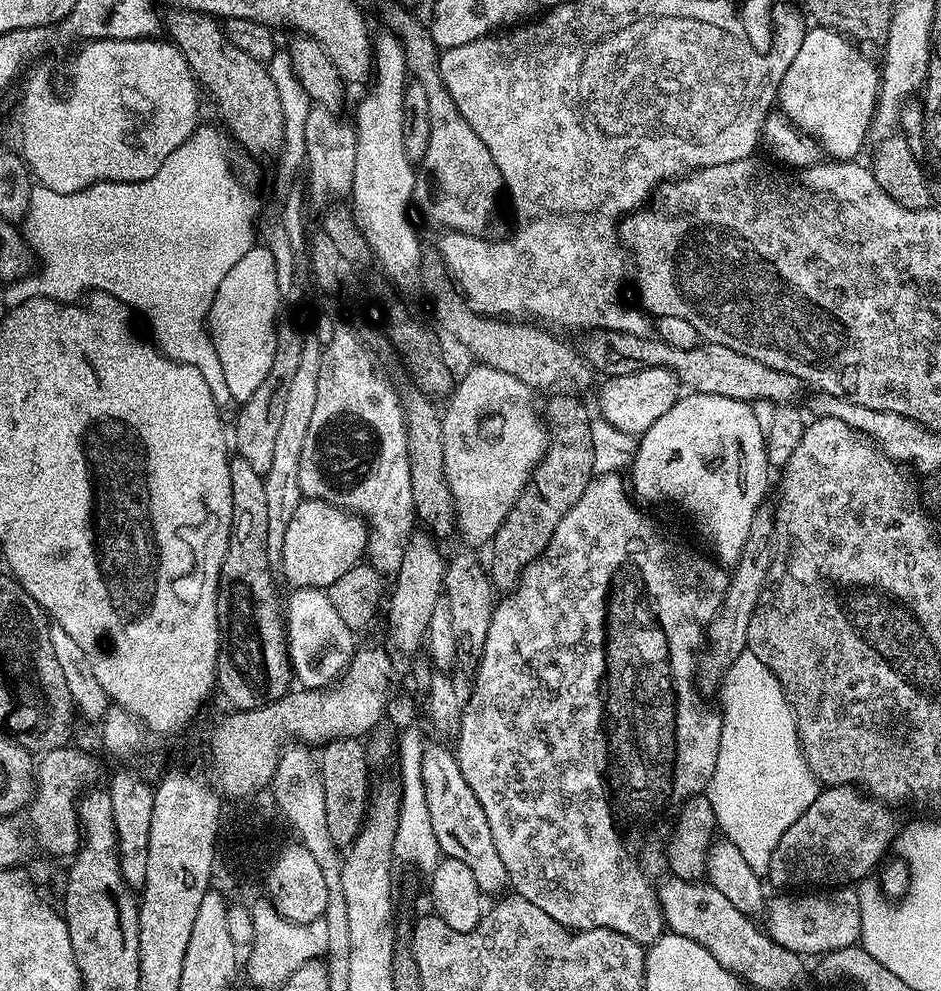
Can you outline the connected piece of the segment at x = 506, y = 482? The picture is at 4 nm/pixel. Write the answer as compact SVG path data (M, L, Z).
M472 364L471 367L465 372L464 376L457 379L453 390L447 397L448 404L446 408L440 414L441 432L442 432L442 460L443 460L443 476L445 482L449 487L451 496L454 502L454 512L456 519L456 532L458 536L461 536L463 544L472 550L478 550L478 547L489 545L492 541L494 534L498 530L498 526L506 518L506 514L511 510L514 502L517 500L517 496L520 492L523 492L525 485L531 480L532 472L539 464L541 458L545 454L545 450L548 446L548 431L547 425L543 421L539 407L536 408L537 395L535 391L529 387L528 384L522 382L512 374L507 374L506 371L496 370L493 367L488 367L485 364Z

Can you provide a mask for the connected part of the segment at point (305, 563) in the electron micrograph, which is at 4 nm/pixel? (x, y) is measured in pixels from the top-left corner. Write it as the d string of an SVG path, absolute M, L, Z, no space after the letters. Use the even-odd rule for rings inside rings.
M301 499L298 510L294 510L294 518L290 518L290 526L286 526L286 538L282 538L282 558L278 565L279 571L284 571L284 576L295 588L321 588L326 590L346 570L355 564L361 563L368 547L368 526L355 512L345 512L344 509L328 504L324 500Z

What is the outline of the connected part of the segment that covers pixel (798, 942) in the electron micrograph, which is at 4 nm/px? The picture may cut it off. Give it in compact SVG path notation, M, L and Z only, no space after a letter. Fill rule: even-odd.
M850 886L835 889L810 890L799 894L778 894L767 903L765 931L780 946L801 956L832 952L853 947L860 938L861 904L859 893Z

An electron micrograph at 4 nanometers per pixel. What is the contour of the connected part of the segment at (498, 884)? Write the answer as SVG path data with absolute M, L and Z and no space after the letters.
M429 743L422 754L420 777L426 794L426 808L430 810L430 826L434 826L434 838L438 838L441 853L447 858L458 858L458 862L466 862L470 870L474 870L474 882L478 882L481 893L500 892L509 887L510 881L506 866L502 866L502 858L498 858L498 846L494 846L494 834L490 834L490 822L486 822L486 810L482 810L482 802L474 798L474 790L462 778L462 770L456 761L455 751L451 747L443 748L440 744Z

